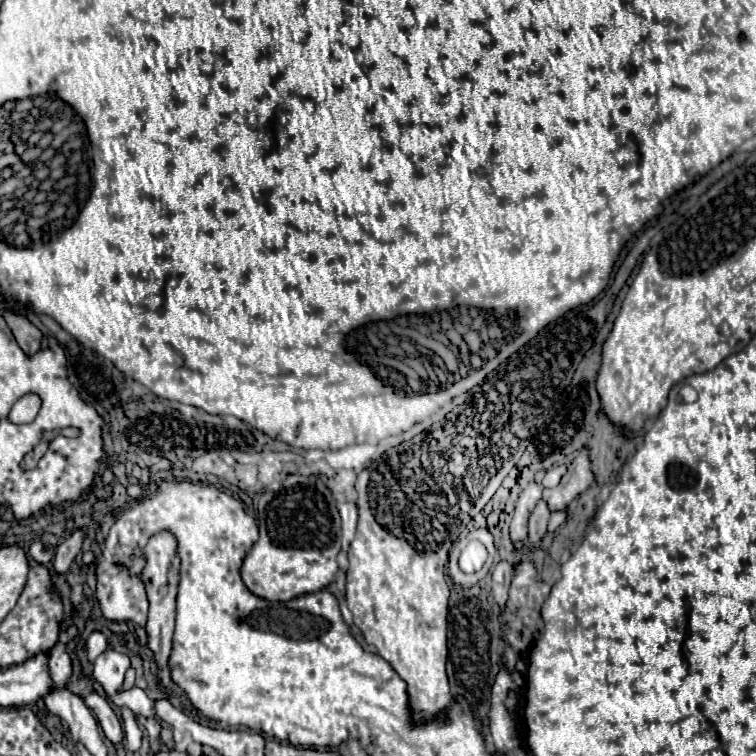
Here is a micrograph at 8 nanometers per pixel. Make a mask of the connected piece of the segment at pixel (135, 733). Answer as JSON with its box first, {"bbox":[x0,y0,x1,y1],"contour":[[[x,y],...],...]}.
{"bbox":[120,706,142,752],"contour":[[[122,706],[120,708],[122,712],[122,722],[124,722],[124,742],[126,742],[126,748],[130,752],[136,752],[140,750],[140,742],[142,742],[142,730],[138,728],[138,722],[136,722],[136,716],[130,708]]]}

